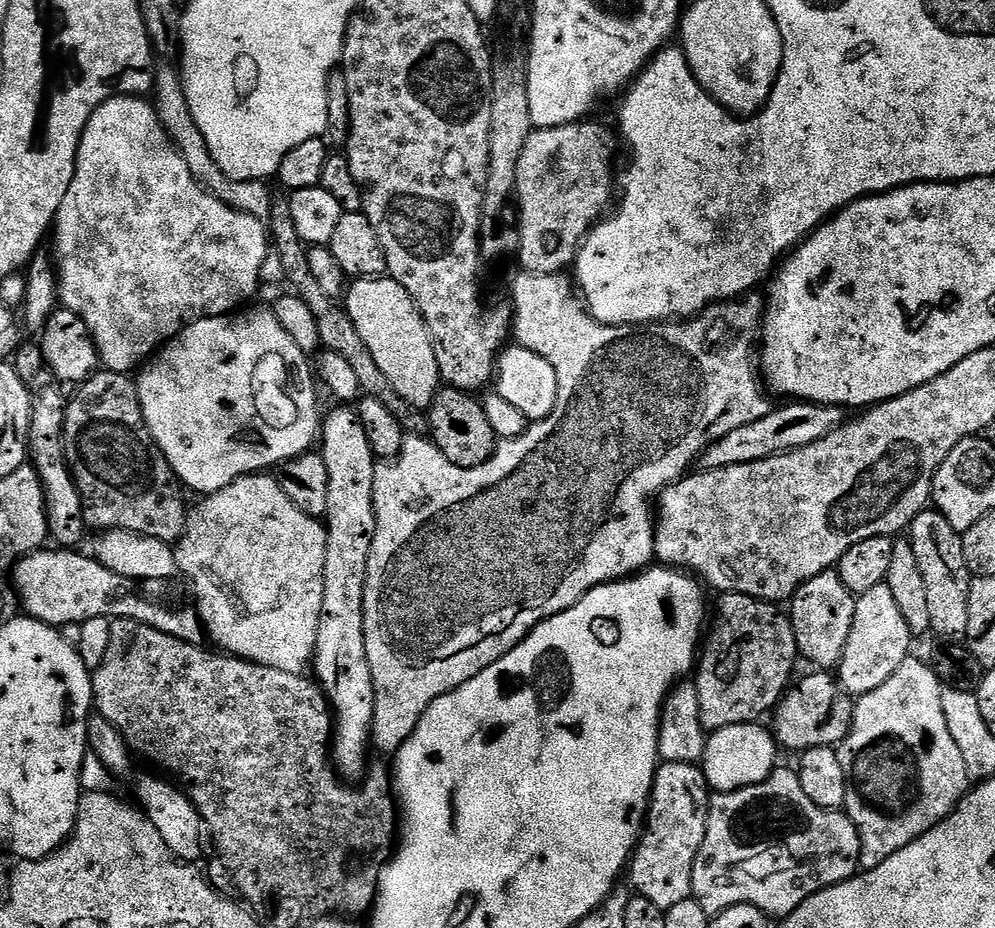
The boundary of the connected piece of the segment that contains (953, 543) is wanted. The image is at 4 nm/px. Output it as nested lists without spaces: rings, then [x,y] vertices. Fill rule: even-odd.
[[[935,510],[919,512],[910,525],[910,539],[914,556],[918,558],[918,570],[926,581],[926,598],[930,609],[930,626],[937,637],[959,641],[966,634],[966,622],[970,619],[970,586],[972,573],[966,566],[966,554],[962,550],[963,535],[946,522]]]

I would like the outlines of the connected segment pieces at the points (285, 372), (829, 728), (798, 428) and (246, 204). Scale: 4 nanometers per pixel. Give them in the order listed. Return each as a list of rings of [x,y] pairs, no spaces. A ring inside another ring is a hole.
[[[240,310],[227,316],[205,316],[202,320],[196,320],[193,324],[187,324],[177,336],[172,337],[167,344],[163,345],[139,369],[136,388],[140,392],[140,405],[144,411],[144,420],[152,432],[158,446],[166,454],[170,466],[176,472],[181,485],[185,489],[200,492],[199,494],[211,494],[230,486],[230,482],[237,480],[239,476],[251,476],[263,473],[265,470],[275,469],[277,466],[286,464],[288,461],[300,456],[317,443],[318,433],[322,428],[322,411],[316,405],[316,384],[312,381],[314,368],[308,365],[305,349],[294,342],[291,334],[282,326],[282,322],[276,317],[275,311],[248,312]]]
[[[812,670],[809,676],[795,681],[784,693],[775,709],[774,735],[781,749],[789,748],[795,754],[803,754],[812,748],[838,746],[852,728],[853,697],[845,692],[835,675],[824,670]]]
[[[785,404],[788,404],[785,408],[773,407],[772,411],[766,414],[766,418],[758,418],[758,422],[738,426],[738,430],[730,430],[726,438],[709,444],[702,457],[703,467],[713,472],[726,466],[749,464],[771,456],[780,456],[783,452],[793,452],[802,446],[810,446],[810,442],[818,442],[818,438],[826,438],[826,434],[838,430],[846,422],[845,409],[838,404]]]
[[[171,63],[164,64],[155,69],[156,83],[154,85],[154,107],[160,113],[160,120],[167,129],[169,139],[175,144],[176,149],[186,158],[186,164],[190,166],[190,174],[198,183],[204,185],[209,192],[213,192],[219,200],[225,200],[232,208],[246,212],[262,221],[267,221],[272,214],[274,195],[267,188],[264,180],[229,180],[226,174],[214,162],[210,150],[206,146],[206,138],[202,138],[202,130],[198,130],[198,122],[194,122],[194,114],[190,112],[190,102],[186,98],[184,81],[181,73],[171,68]]]

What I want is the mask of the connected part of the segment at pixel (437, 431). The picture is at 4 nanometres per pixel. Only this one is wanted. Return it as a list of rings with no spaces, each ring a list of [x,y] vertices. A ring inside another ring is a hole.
[[[451,386],[441,387],[436,393],[432,407],[427,409],[430,439],[454,466],[477,468],[486,463],[496,452],[498,437],[494,426],[490,426],[490,418],[475,395],[462,392]]]

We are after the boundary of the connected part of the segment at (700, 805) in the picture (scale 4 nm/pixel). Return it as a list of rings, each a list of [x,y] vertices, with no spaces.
[[[686,762],[661,763],[652,784],[646,827],[630,860],[632,884],[654,906],[669,909],[692,896],[694,862],[702,850],[708,825],[710,791],[703,767]]]

